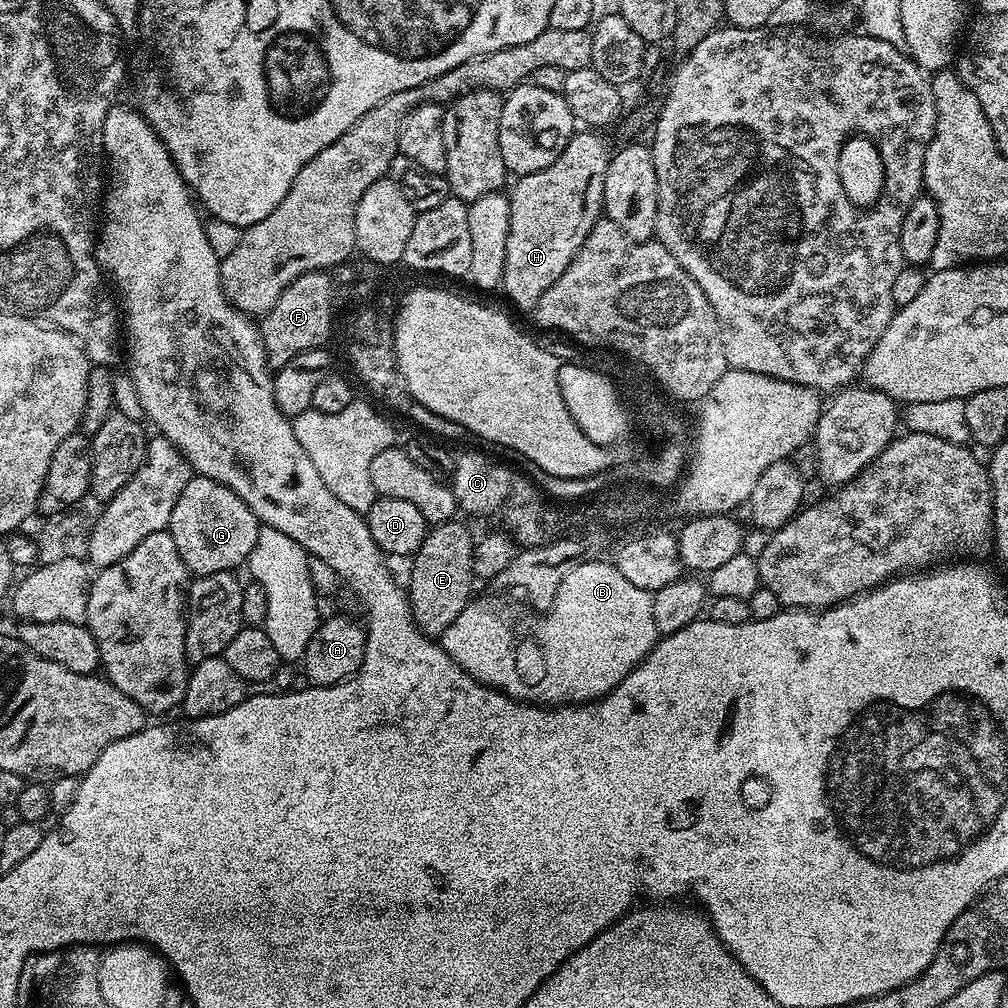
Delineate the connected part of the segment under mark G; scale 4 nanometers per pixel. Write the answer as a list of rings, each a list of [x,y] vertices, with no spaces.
[[[193,475],[174,504],[166,530],[174,538],[174,546],[178,546],[178,554],[189,573],[205,576],[239,569],[239,564],[241,567],[247,561],[250,550],[254,550],[261,527],[250,506],[234,490],[205,476]]]

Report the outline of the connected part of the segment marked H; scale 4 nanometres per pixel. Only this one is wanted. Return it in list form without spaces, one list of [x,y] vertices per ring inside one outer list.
[[[580,130],[572,135],[568,145],[542,170],[526,174],[515,181],[508,196],[510,202],[510,234],[506,238],[506,266],[502,292],[520,312],[531,313],[538,306],[538,298],[554,286],[554,282],[566,270],[576,251],[586,242],[590,230],[601,219],[604,210],[604,183],[610,159],[610,147],[596,130]]]

